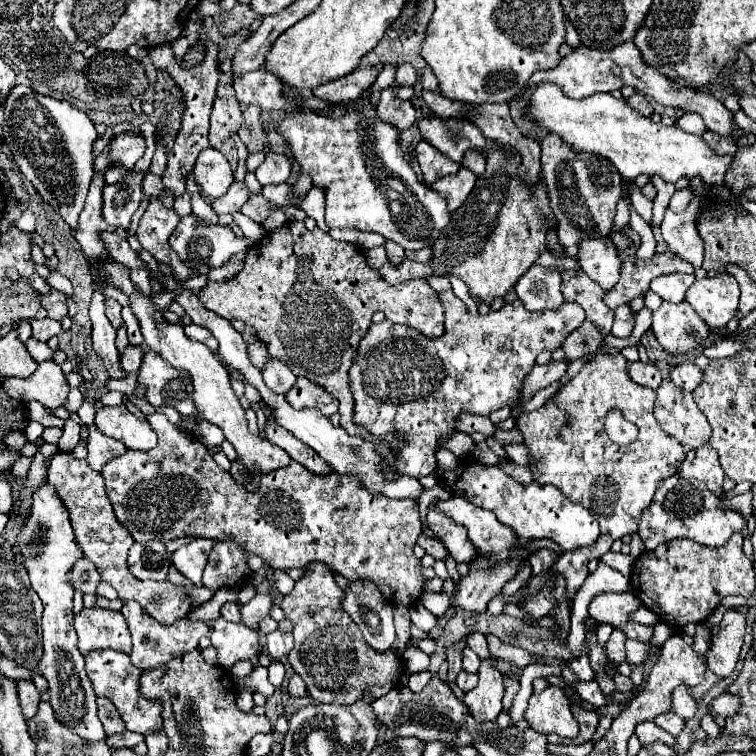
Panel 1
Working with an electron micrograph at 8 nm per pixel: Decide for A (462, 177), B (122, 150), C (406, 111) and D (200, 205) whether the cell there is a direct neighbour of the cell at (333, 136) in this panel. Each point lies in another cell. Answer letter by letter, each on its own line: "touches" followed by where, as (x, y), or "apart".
A: touches (443, 197)
B: apart
C: touches (386, 122)
D: apart

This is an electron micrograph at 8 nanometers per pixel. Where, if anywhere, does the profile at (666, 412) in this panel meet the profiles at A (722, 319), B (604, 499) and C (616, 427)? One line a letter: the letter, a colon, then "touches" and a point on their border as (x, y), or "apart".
A: apart
B: touches (660, 425)
C: apart

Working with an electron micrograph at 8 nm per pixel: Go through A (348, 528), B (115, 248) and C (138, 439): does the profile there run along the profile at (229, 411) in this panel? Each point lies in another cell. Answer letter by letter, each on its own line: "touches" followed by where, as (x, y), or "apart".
A: touches (278, 469)
B: touches (120, 264)
C: apart

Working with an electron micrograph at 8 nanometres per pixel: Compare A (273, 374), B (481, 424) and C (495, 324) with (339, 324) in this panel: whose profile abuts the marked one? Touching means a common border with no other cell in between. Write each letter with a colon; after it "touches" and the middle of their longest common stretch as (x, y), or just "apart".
A: touches (285, 364)
B: apart
C: touches (353, 406)

